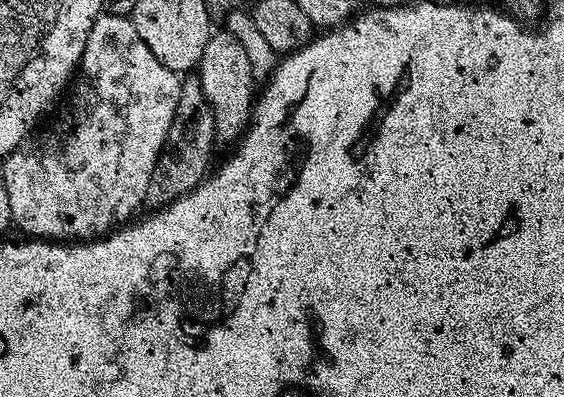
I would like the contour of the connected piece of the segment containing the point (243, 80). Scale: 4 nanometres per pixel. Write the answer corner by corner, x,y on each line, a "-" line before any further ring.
227,31
213,32
206,43
206,51
202,51
202,59
198,66
200,86
210,103
210,111
214,115
216,136
220,141
235,142
252,120
254,108
254,78
252,67
246,57
246,50
234,35

